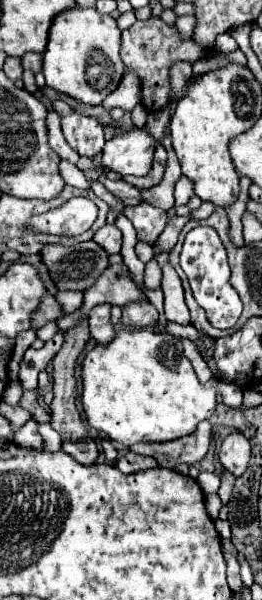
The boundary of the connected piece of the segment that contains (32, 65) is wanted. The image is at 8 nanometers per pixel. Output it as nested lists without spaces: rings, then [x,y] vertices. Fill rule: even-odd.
[[[26,53],[22,57],[22,65],[24,65],[24,69],[40,73],[42,71],[42,55],[40,53]]]

